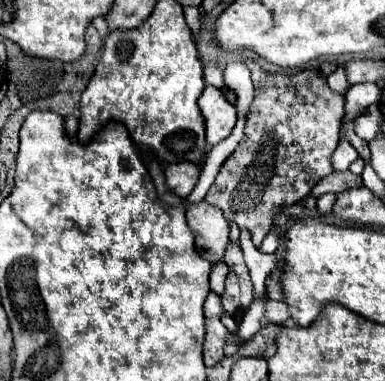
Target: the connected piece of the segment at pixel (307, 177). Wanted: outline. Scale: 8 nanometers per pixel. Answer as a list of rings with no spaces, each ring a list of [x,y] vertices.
[[[251,66],[251,78],[255,86],[255,98],[247,114],[245,136],[235,148],[235,152],[223,162],[215,182],[211,184],[205,202],[221,208],[227,222],[235,222],[239,230],[249,230],[253,244],[259,248],[265,234],[269,232],[275,214],[283,206],[291,206],[297,200],[305,198],[315,182],[331,174],[329,156],[339,144],[339,130],[343,120],[345,98],[329,90],[327,80],[319,74],[317,68],[301,70],[291,76],[287,74],[269,74],[259,66]]]

